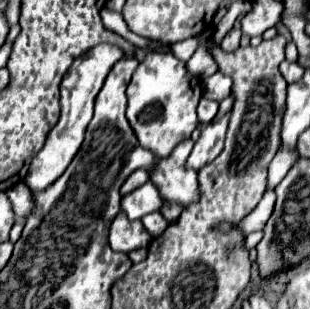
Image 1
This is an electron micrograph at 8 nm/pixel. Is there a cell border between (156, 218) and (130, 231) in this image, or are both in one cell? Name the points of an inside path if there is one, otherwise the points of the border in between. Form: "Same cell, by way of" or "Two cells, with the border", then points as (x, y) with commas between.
Two cells, with the border (141, 220), (144, 223), (146, 230), (150, 233), (150, 236), (152, 236), (153, 239)

